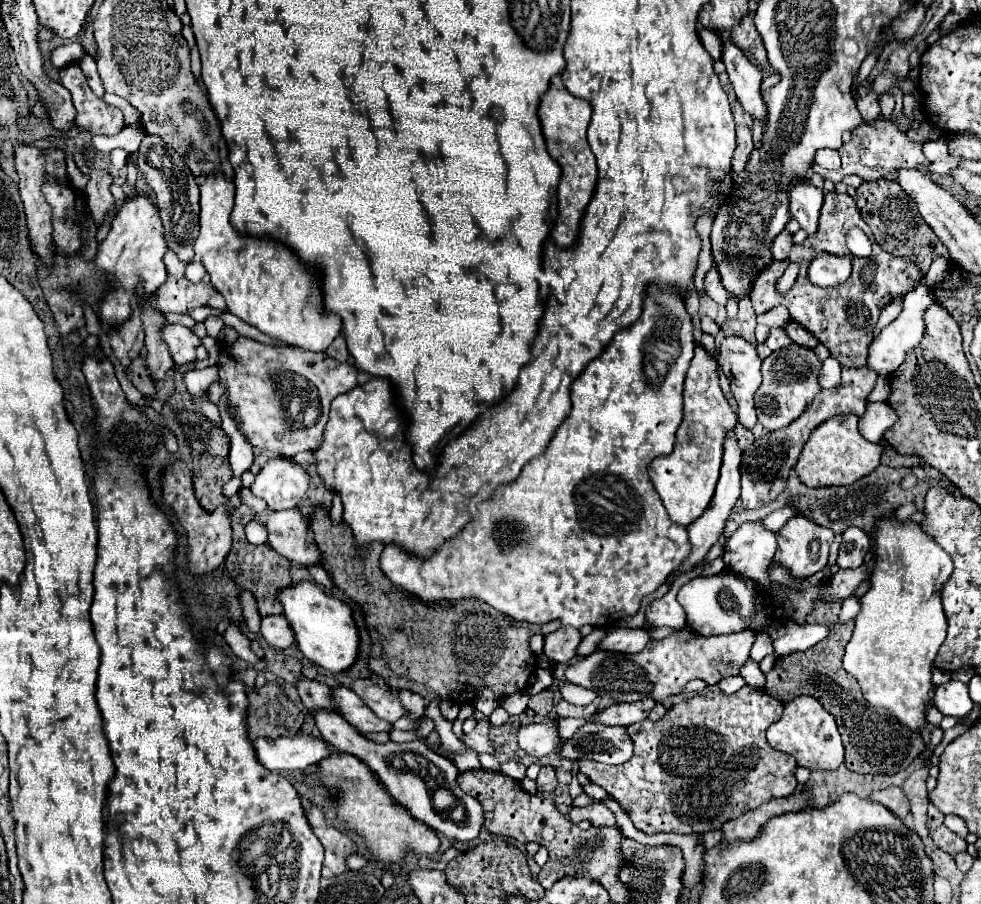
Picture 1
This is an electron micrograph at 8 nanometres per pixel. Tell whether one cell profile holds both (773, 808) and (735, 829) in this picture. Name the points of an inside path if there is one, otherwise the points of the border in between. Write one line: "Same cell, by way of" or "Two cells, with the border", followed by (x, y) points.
Same cell, by way of (752, 817)

